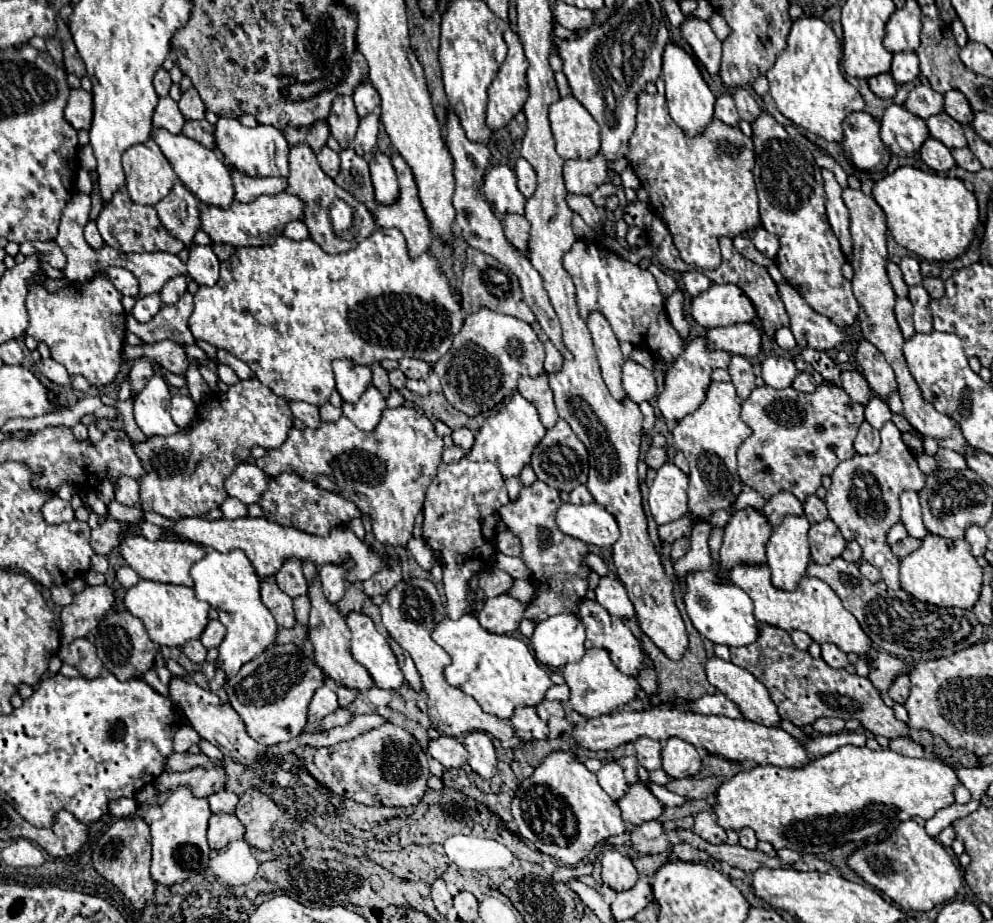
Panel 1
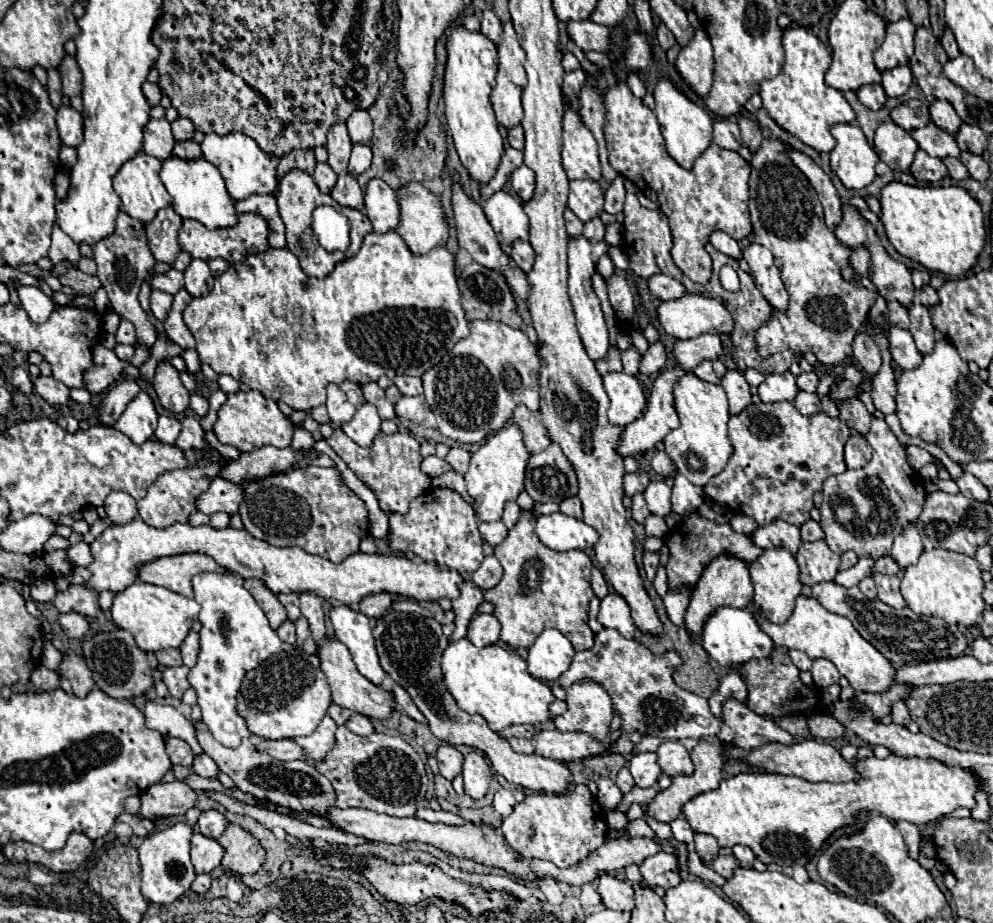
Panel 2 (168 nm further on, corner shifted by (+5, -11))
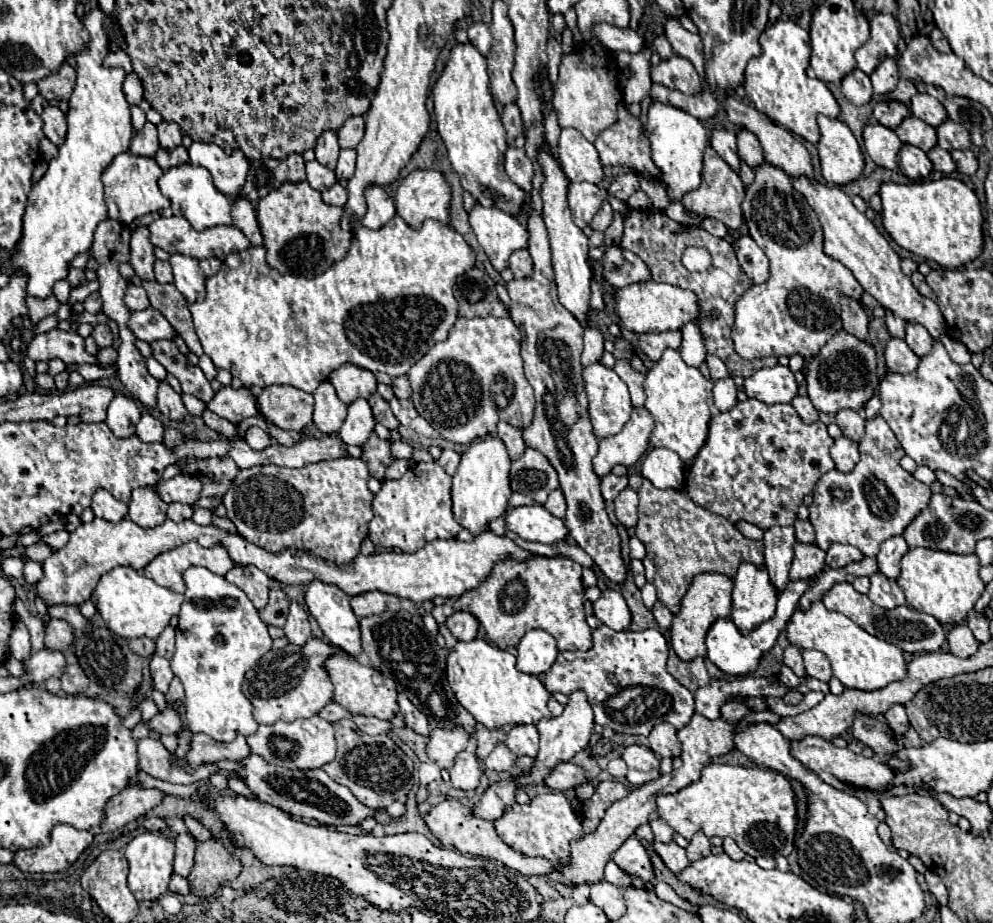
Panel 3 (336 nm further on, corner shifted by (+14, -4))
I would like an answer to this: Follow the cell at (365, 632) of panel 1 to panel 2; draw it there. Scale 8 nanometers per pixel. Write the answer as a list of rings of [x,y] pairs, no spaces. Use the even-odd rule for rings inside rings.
[[[345,606],[331,608],[329,616],[335,628],[335,638],[349,648],[357,670],[375,686],[381,686],[387,674],[383,672],[383,666],[379,664],[369,618]]]

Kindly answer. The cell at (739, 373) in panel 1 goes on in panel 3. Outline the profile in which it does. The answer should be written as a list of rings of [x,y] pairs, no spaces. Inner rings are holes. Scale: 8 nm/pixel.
[[[732,377],[714,381],[712,395],[714,395],[714,405],[718,411],[730,411],[736,405],[736,385]]]

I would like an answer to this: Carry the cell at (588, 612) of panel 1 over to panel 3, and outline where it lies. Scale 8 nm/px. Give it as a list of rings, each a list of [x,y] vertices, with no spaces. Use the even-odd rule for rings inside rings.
[[[602,625],[602,627],[594,629],[594,647],[592,649],[558,653],[554,665],[546,671],[544,685],[550,693],[570,695],[574,691],[584,691],[592,705],[592,711],[594,711],[594,723],[598,723],[602,727],[610,727],[616,733],[648,735],[650,729],[662,721],[668,721],[676,729],[682,729],[694,715],[694,695],[666,671],[666,659],[668,659],[666,639],[658,629],[614,631],[606,625]]]

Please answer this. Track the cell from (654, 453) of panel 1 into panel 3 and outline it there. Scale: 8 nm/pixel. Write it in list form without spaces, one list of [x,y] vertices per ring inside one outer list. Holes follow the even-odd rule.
[[[614,473],[606,475],[602,481],[600,481],[600,489],[602,489],[602,497],[604,501],[614,501],[618,497],[618,493],[622,489],[628,487],[628,477],[618,477]]]

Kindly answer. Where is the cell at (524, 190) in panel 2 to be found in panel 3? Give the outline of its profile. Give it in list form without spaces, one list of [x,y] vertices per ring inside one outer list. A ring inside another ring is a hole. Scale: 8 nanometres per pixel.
[[[510,147],[506,151],[506,173],[510,179],[520,185],[526,193],[532,189],[532,177],[534,177],[534,163],[520,147]]]

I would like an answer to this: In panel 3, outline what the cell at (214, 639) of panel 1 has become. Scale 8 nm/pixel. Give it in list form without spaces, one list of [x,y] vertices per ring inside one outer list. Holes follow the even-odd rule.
[[[166,627],[160,633],[160,637],[156,639],[156,655],[166,657],[166,659],[170,659],[174,655],[174,633],[176,633],[174,627]]]

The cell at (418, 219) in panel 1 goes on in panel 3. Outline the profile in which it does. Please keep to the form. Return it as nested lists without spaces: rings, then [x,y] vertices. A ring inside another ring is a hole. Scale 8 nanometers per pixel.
[[[416,169],[402,179],[396,191],[396,213],[412,227],[420,227],[426,219],[448,223],[448,207],[452,189],[444,175],[436,169]]]

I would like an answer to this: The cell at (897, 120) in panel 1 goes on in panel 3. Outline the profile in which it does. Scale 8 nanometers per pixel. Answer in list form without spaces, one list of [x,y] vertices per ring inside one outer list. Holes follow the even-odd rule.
[[[880,123],[866,125],[864,147],[876,165],[884,169],[892,169],[892,171],[898,169],[898,151],[902,147],[902,141],[892,129]]]

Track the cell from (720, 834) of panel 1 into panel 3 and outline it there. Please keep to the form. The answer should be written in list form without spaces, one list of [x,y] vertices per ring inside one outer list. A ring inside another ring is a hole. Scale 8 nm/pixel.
[[[702,831],[694,833],[694,837],[690,839],[690,845],[686,847],[686,853],[688,853],[690,861],[698,861],[698,859],[708,857],[710,855],[710,841],[708,841],[708,837]]]

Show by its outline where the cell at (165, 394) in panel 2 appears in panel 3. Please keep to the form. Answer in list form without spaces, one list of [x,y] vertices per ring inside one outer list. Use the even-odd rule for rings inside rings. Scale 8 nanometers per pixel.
[[[160,381],[160,389],[158,389],[158,409],[170,421],[184,421],[188,417],[182,397],[164,381]]]

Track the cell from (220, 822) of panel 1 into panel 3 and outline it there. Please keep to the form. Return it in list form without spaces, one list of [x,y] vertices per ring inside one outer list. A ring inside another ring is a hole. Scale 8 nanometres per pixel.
[[[184,833],[184,835],[176,835],[174,837],[176,843],[176,857],[174,857],[174,873],[188,877],[188,873],[192,871],[194,865],[194,851],[196,851],[196,841]]]

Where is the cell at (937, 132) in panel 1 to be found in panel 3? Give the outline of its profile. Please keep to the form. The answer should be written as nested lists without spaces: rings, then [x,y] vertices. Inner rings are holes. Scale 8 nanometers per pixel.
[[[906,117],[894,131],[898,133],[898,139],[902,143],[918,145],[920,149],[926,149],[926,151],[930,151],[938,139],[936,129],[932,125],[926,125],[924,121],[920,121],[916,117]]]

